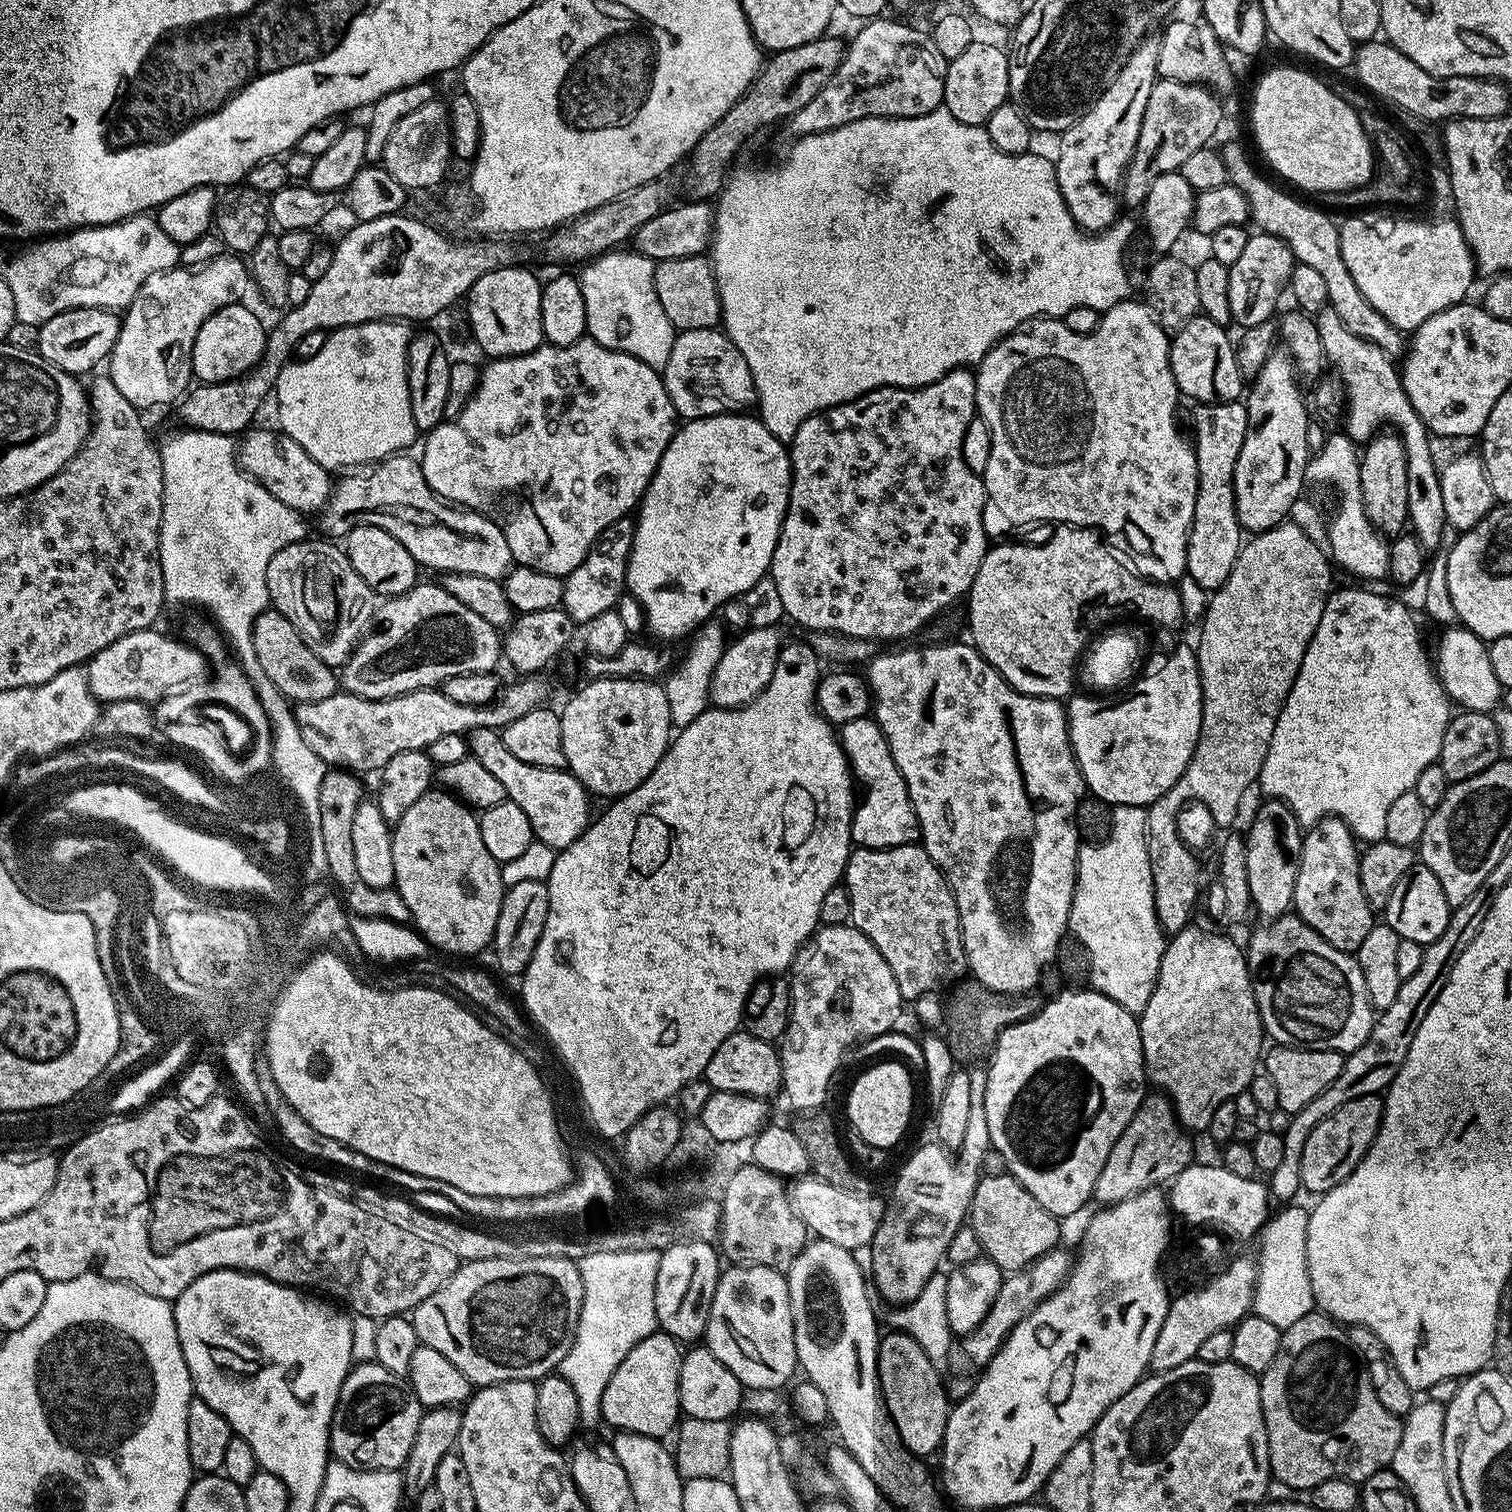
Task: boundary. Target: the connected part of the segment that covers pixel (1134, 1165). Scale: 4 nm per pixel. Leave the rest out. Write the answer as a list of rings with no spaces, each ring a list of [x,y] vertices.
[[[1145,1095],[1134,1118],[1130,1118],[1126,1130],[1122,1130],[1118,1142],[1114,1142],[1106,1158],[1106,1166],[1102,1166],[1102,1174],[1098,1174],[1094,1193],[1097,1205],[1117,1204],[1145,1192],[1148,1188],[1163,1185],[1163,1180],[1171,1181],[1183,1168],[1193,1163],[1192,1144],[1187,1140],[1189,1137],[1178,1127],[1172,1101],[1167,1095],[1155,1095]]]

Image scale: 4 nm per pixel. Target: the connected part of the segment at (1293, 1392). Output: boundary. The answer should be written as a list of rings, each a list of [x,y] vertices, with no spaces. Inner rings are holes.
[[[1313,1310],[1283,1329],[1278,1354],[1274,1354],[1274,1362],[1266,1366],[1259,1381],[1262,1418],[1266,1422],[1268,1457],[1272,1467],[1270,1476],[1275,1483],[1277,1480],[1288,1488],[1307,1493],[1314,1486],[1326,1482],[1326,1478],[1363,1482],[1370,1478],[1370,1474],[1391,1465],[1394,1450],[1398,1450],[1398,1442],[1402,1442],[1403,1419],[1390,1414],[1390,1410],[1378,1402],[1372,1377],[1350,1351],[1347,1331],[1332,1317]]]

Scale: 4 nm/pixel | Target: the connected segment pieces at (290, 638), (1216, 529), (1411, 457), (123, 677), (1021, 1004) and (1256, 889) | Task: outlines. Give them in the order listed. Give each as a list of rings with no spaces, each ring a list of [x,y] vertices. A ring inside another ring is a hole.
[[[265,610],[262,614],[258,614],[252,637],[254,654],[258,654],[258,663],[262,665],[262,670],[266,670],[266,678],[270,678],[270,682],[274,682],[274,686],[278,686],[278,690],[282,695],[287,696],[289,701],[301,704],[322,702],[322,698],[330,698],[338,691],[337,673],[326,662],[322,662],[322,658],[318,658],[314,650],[310,650],[310,646],[306,646],[306,642],[300,637],[300,631],[280,612]]]
[[[1227,400],[1221,404],[1200,404],[1197,409],[1192,416],[1192,424],[1196,427],[1194,447],[1198,462],[1198,498],[1194,502],[1194,518],[1192,528],[1188,532],[1186,576],[1200,588],[1215,590],[1226,582],[1226,578],[1230,578],[1230,570],[1234,570],[1234,562],[1242,547],[1242,529],[1238,522],[1234,498],[1234,466],[1238,466],[1238,454],[1242,454],[1242,442],[1246,438],[1248,405],[1240,400]]]
[[[1331,306],[1315,313],[1314,319],[1318,326],[1318,338],[1322,338],[1322,350],[1327,367],[1337,372],[1333,373],[1344,390],[1346,407],[1342,412],[1343,434],[1355,442],[1367,442],[1385,426],[1395,429],[1403,440],[1408,455],[1406,495],[1410,501],[1408,523],[1411,533],[1419,538],[1420,545],[1425,550],[1436,550],[1432,548],[1444,544],[1444,534],[1448,528],[1446,505],[1442,503],[1438,463],[1436,464],[1435,458],[1432,457],[1433,441],[1430,439],[1428,427],[1422,422],[1422,418],[1418,418],[1414,406],[1410,406],[1410,398],[1406,398],[1397,365],[1392,365],[1395,364],[1393,357],[1374,346],[1374,342],[1366,342],[1366,338],[1350,334],[1342,318],[1338,318]]]
[[[150,627],[126,634],[126,638],[110,642],[106,650],[94,654],[87,661],[88,685],[97,701],[113,704],[119,700],[141,700],[143,704],[152,706],[165,696],[205,679],[204,671],[209,671],[210,665],[197,648],[183,639],[175,640],[156,631],[155,627]]]
[[[964,978],[952,987],[944,1002],[943,1029],[947,1046],[955,1063],[968,1065],[982,1056],[987,1057],[995,1047],[1002,1029],[1019,1021],[1028,1020],[1044,1005],[1044,998],[1038,992],[1005,996],[994,992],[975,978]],[[964,1063],[964,1064],[962,1064]]]
[[[1271,798],[1252,816],[1252,825],[1244,836],[1246,846],[1246,878],[1250,882],[1252,908],[1265,921],[1277,920],[1293,907],[1294,886],[1298,882],[1300,851],[1304,845],[1298,818],[1280,800]]]

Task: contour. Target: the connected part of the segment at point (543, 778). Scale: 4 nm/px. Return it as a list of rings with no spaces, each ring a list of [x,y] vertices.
[[[475,728],[467,737],[467,742],[471,755],[476,756],[478,762],[482,762],[482,766],[486,766],[486,770],[490,770],[490,774],[494,774],[494,778],[498,778],[498,782],[502,782],[502,786],[506,786],[507,799],[513,800],[526,814],[526,818],[530,818],[532,835],[535,839],[542,841],[546,846],[559,850],[570,846],[588,829],[594,816],[594,811],[592,812],[591,806],[588,805],[590,793],[584,787],[583,782],[573,776],[570,771],[564,768],[530,766],[526,762],[514,758],[514,754],[510,754],[510,750],[506,750],[506,742],[502,742],[499,731],[495,728]]]

